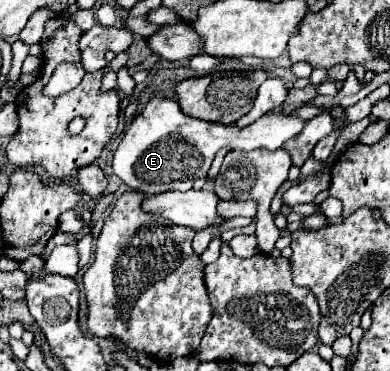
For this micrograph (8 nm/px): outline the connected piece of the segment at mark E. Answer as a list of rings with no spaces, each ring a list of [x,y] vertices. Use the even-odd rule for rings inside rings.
[[[154,93],[140,109],[140,113],[134,117],[134,121],[130,123],[130,129],[126,131],[126,135],[122,137],[114,159],[112,159],[112,169],[114,173],[134,191],[142,191],[142,193],[162,193],[162,191],[188,191],[192,189],[194,181],[200,177],[206,177],[212,159],[216,157],[216,153],[222,147],[230,147],[230,151],[252,151],[258,147],[264,147],[268,151],[276,151],[282,147],[284,141],[292,139],[300,129],[304,127],[302,119],[294,119],[290,115],[284,113],[270,113],[260,117],[258,121],[254,121],[248,127],[238,127],[238,125],[214,125],[208,121],[198,121],[194,117],[186,117],[178,103],[172,101],[170,97],[162,95],[162,93]]]

